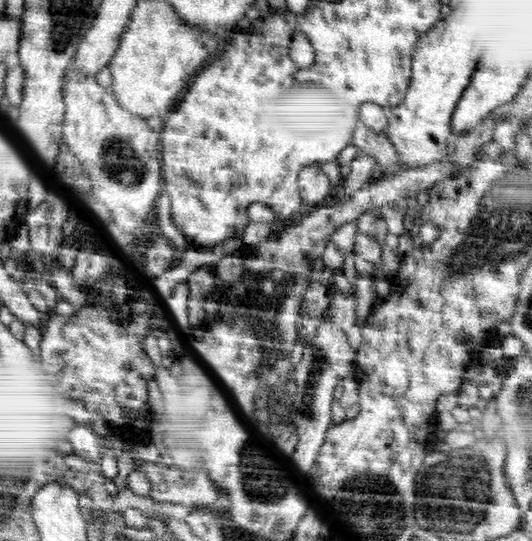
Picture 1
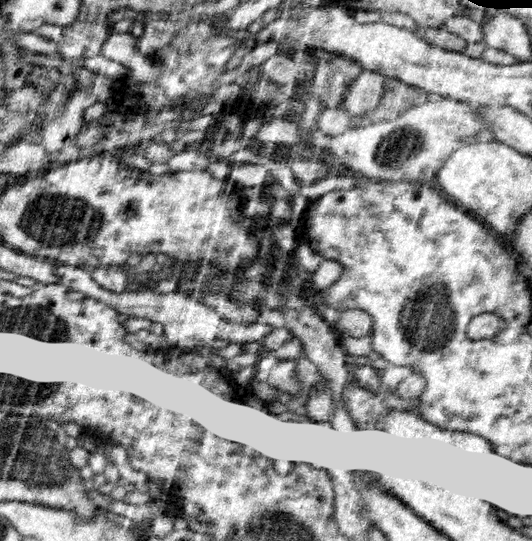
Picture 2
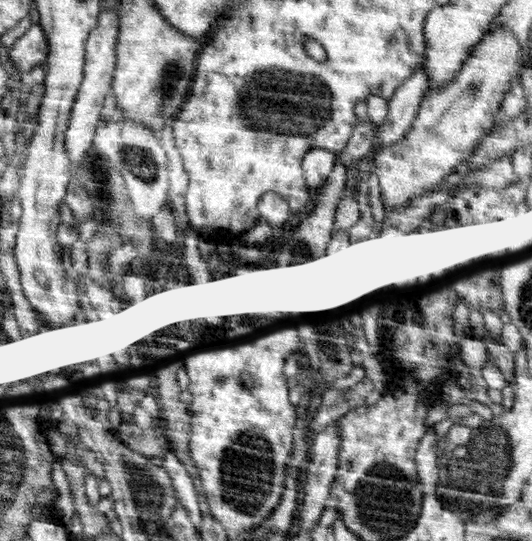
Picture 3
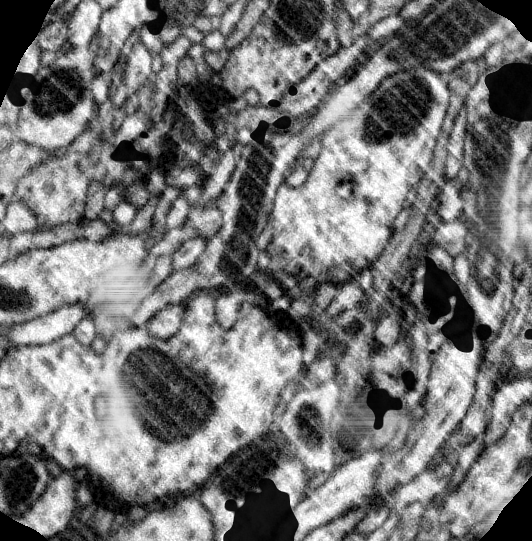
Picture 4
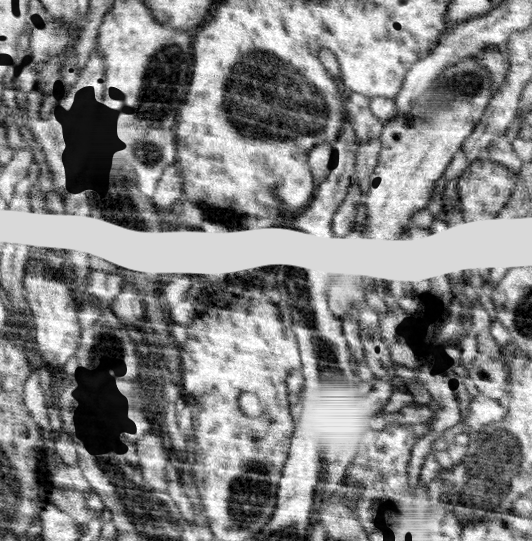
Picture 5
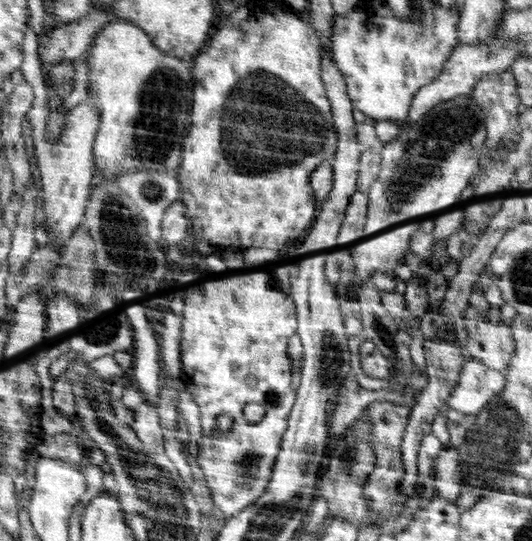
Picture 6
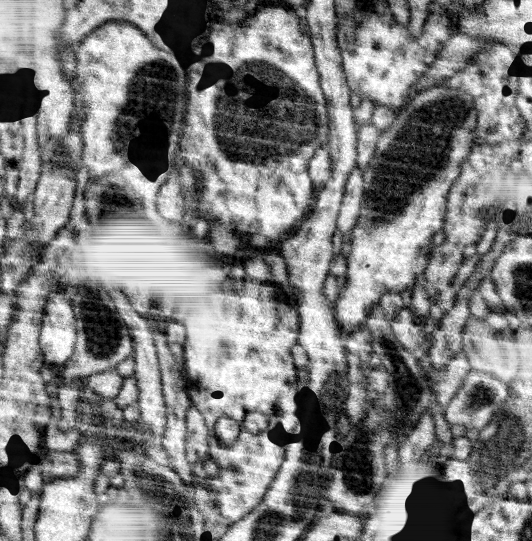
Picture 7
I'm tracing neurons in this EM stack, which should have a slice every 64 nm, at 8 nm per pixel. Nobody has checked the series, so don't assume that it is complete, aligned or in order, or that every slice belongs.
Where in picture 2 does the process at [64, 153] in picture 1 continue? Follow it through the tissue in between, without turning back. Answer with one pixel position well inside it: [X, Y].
[398, 97]

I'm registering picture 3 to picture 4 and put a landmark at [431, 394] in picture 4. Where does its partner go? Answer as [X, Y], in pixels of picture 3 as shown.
[59, 261]

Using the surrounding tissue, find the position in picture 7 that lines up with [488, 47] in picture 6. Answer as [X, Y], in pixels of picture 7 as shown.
[484, 33]

